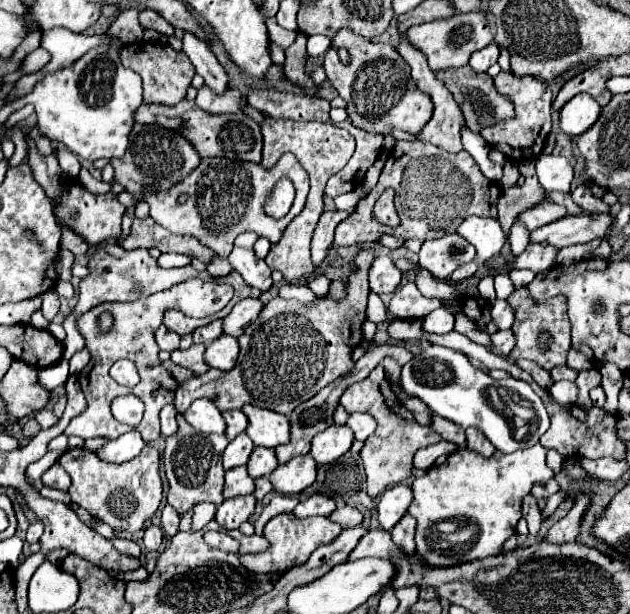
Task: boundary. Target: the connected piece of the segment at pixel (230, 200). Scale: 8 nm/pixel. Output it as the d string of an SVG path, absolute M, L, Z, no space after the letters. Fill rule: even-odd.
M284 155L272 169L264 169L262 165L256 165L256 163L242 163L242 161L230 161L230 159L202 159L200 165L196 167L196 171L192 171L192 175L188 175L188 179L184 179L184 183L178 183L168 193L166 191L164 193L146 193L146 203L150 205L152 219L158 225L166 227L170 233L176 233L176 235L196 237L202 245L214 249L218 253L218 257L226 259L230 255L230 251L234 249L234 239L242 231L254 231L256 235L268 237L272 243L276 243L280 239L280 235L284 233L286 225L304 209L306 197L308 197L308 173L300 167L300 163L296 161L294 155ZM282 177L288 177L294 183L296 197L294 197L290 211L282 219L274 219L264 213L264 203L270 199L276 183ZM180 195L186 195L188 199L184 203L180 203L178 201Z

